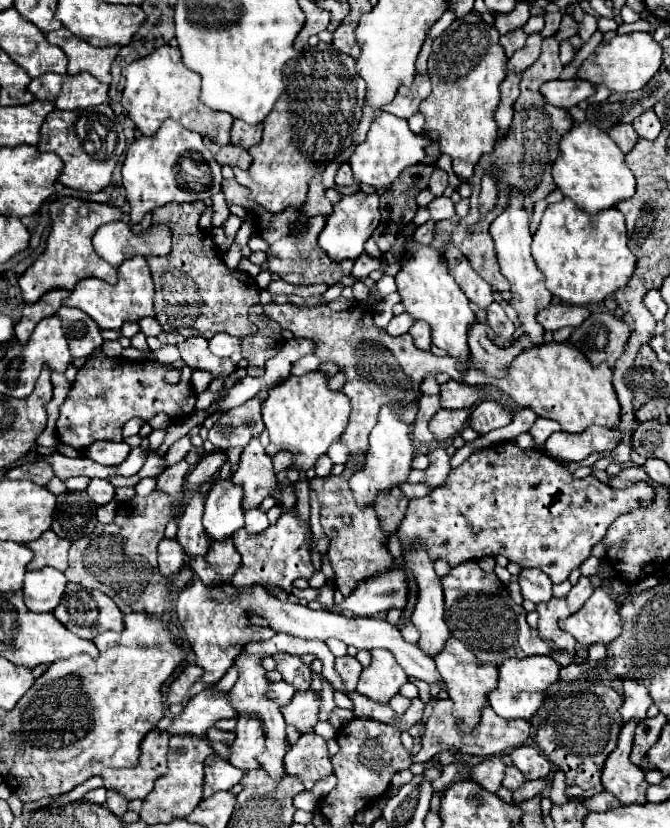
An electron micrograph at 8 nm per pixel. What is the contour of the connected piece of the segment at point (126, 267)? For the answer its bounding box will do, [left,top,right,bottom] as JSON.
[63,256,153,330]

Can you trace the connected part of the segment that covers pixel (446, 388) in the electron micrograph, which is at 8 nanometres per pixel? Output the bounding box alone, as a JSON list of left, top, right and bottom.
[441,380,485,410]

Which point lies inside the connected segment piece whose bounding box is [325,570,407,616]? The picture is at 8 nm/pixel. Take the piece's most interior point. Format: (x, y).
(385, 590)

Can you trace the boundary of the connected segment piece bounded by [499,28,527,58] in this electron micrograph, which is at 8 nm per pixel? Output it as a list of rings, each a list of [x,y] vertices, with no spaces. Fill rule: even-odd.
[[[515,28],[515,30],[507,32],[507,34],[503,34],[499,42],[503,44],[505,54],[511,58],[511,56],[513,56],[513,52],[515,52],[515,50],[519,50],[519,48],[525,44],[525,40],[527,40],[527,34],[523,32],[523,28]]]

